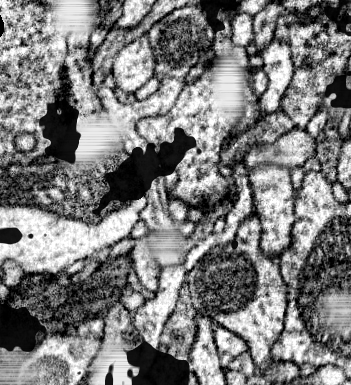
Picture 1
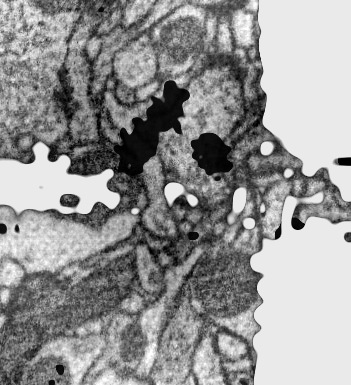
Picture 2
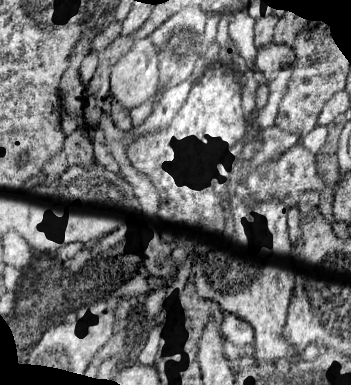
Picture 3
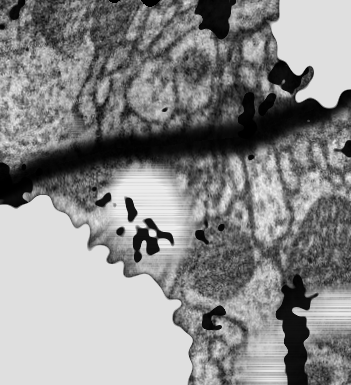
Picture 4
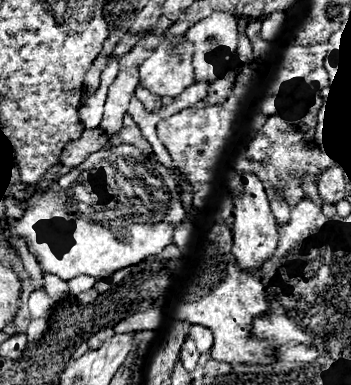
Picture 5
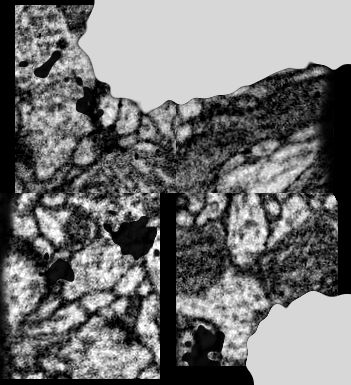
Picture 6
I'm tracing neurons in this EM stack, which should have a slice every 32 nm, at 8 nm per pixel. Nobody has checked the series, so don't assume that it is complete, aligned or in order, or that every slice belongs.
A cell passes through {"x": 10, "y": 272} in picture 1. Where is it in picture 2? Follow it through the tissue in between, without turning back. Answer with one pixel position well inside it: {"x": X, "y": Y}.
{"x": 11, "y": 275}

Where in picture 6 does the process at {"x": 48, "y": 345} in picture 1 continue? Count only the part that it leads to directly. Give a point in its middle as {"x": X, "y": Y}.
{"x": 246, "y": 192}

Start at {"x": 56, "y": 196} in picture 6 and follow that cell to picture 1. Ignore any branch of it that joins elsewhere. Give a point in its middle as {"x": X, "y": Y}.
{"x": 264, "y": 22}

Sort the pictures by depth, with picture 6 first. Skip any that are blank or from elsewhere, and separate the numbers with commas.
6, 5, 4, 3, 2, 1

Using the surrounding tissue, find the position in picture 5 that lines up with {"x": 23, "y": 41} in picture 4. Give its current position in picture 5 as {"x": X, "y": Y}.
{"x": 27, "y": 18}

